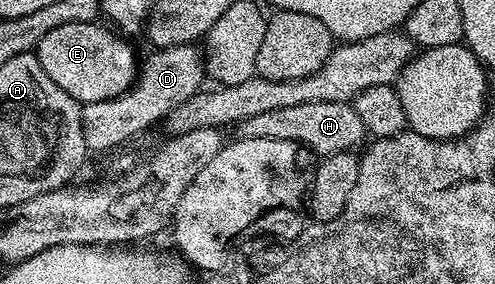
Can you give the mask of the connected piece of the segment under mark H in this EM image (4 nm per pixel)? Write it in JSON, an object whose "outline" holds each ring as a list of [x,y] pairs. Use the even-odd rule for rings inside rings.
{"outline":[[[348,102],[295,104],[292,108],[262,112],[259,116],[251,116],[251,120],[240,123],[239,130],[241,130],[239,132],[241,138],[291,140],[297,142],[306,151],[314,150],[317,156],[356,151],[356,146],[361,141],[364,143],[367,138],[363,121],[356,115],[353,105]]]}

